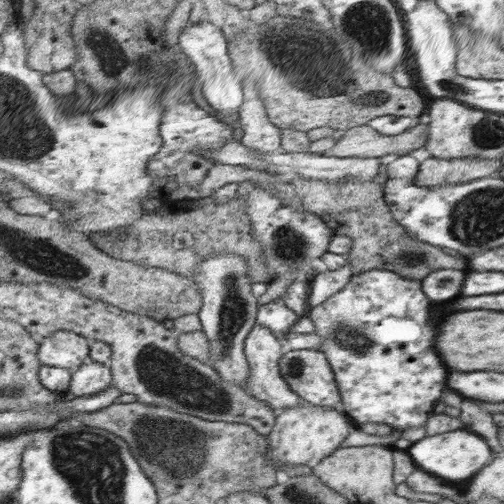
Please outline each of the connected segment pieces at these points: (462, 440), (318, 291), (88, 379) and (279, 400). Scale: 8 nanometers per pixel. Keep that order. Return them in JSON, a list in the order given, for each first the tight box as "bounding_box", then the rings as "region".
[{"bounding_box":[409,428,491,484],"region":[[[465,428],[437,434],[437,436],[424,436],[420,440],[411,443],[409,446],[409,456],[415,466],[419,466],[421,471],[433,474],[452,484],[466,484],[473,475],[486,466],[491,460],[489,446],[485,444],[483,438],[477,438],[477,433],[469,434]]]},{"bounding_box":[309,264,351,306],"region":[[[347,264],[340,270],[329,270],[325,274],[317,274],[313,282],[310,282],[312,286],[312,292],[309,298],[310,306],[321,306],[321,304],[327,303],[328,299],[342,292],[349,283],[351,278],[350,272],[350,265]]]},{"bounding_box":[70,362,114,397],"region":[[[91,362],[72,374],[70,390],[75,397],[93,397],[114,384],[112,369],[109,364]]]},{"bounding_box":[246,324,308,417],"region":[[[257,324],[256,328],[250,333],[246,340],[246,356],[251,364],[251,379],[247,381],[247,392],[256,400],[265,402],[275,410],[278,417],[282,411],[295,408],[295,406],[308,406],[297,392],[294,392],[291,385],[285,381],[281,375],[281,358],[283,358],[282,345],[279,344],[277,336],[272,334],[270,329],[264,328]]]}]

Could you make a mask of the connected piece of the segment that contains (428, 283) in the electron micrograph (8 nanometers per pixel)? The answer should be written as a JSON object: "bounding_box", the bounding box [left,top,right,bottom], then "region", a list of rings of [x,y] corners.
{"bounding_box":[421,269,466,303],"region":[[[456,269],[435,270],[421,280],[421,290],[435,303],[450,301],[449,298],[455,298],[457,290],[460,291],[465,274],[466,271]]]}

